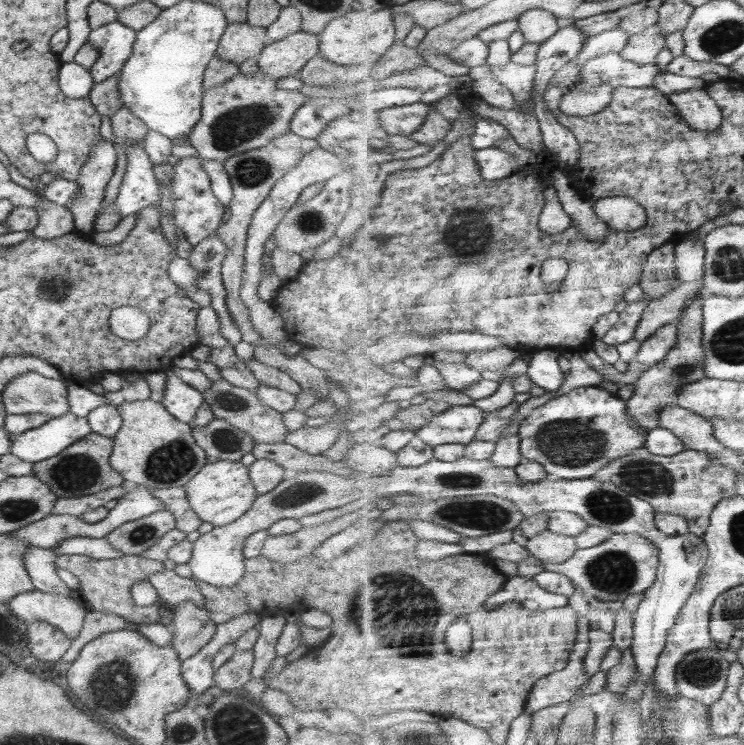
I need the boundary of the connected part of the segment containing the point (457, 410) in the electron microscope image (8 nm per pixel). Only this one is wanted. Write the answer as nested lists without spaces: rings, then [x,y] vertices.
[[[474,405],[453,406],[450,410],[434,417],[417,431],[417,436],[430,446],[441,444],[470,444],[490,413]]]

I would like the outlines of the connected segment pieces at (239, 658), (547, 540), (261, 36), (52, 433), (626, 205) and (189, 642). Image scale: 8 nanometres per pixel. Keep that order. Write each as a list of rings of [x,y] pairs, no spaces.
[[[253,650],[237,651],[224,666],[215,670],[215,686],[226,692],[240,692],[253,677]]]
[[[546,529],[528,541],[528,550],[546,563],[564,564],[580,550],[577,536],[563,535]]]
[[[245,22],[230,23],[219,40],[216,55],[238,64],[250,57],[258,58],[269,41],[266,30]]]
[[[66,413],[48,419],[42,426],[13,436],[11,454],[33,463],[56,456],[78,439],[91,433],[85,417]]]
[[[630,196],[604,198],[598,202],[594,210],[600,219],[618,232],[633,232],[649,222],[646,208]]]
[[[192,601],[178,603],[172,609],[174,617],[170,627],[173,639],[170,645],[182,662],[197,654],[210,642],[217,624],[210,618],[210,611],[206,607],[196,606]]]

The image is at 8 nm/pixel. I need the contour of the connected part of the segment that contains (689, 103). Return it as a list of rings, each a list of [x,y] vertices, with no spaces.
[[[706,89],[684,90],[671,94],[670,97],[692,128],[715,131],[722,126],[724,110],[718,106],[718,102],[708,94]]]

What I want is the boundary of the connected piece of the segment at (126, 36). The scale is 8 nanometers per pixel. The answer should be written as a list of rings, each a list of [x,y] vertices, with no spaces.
[[[116,20],[92,29],[88,43],[98,51],[98,60],[89,68],[94,83],[101,83],[120,72],[136,42],[136,31]]]

